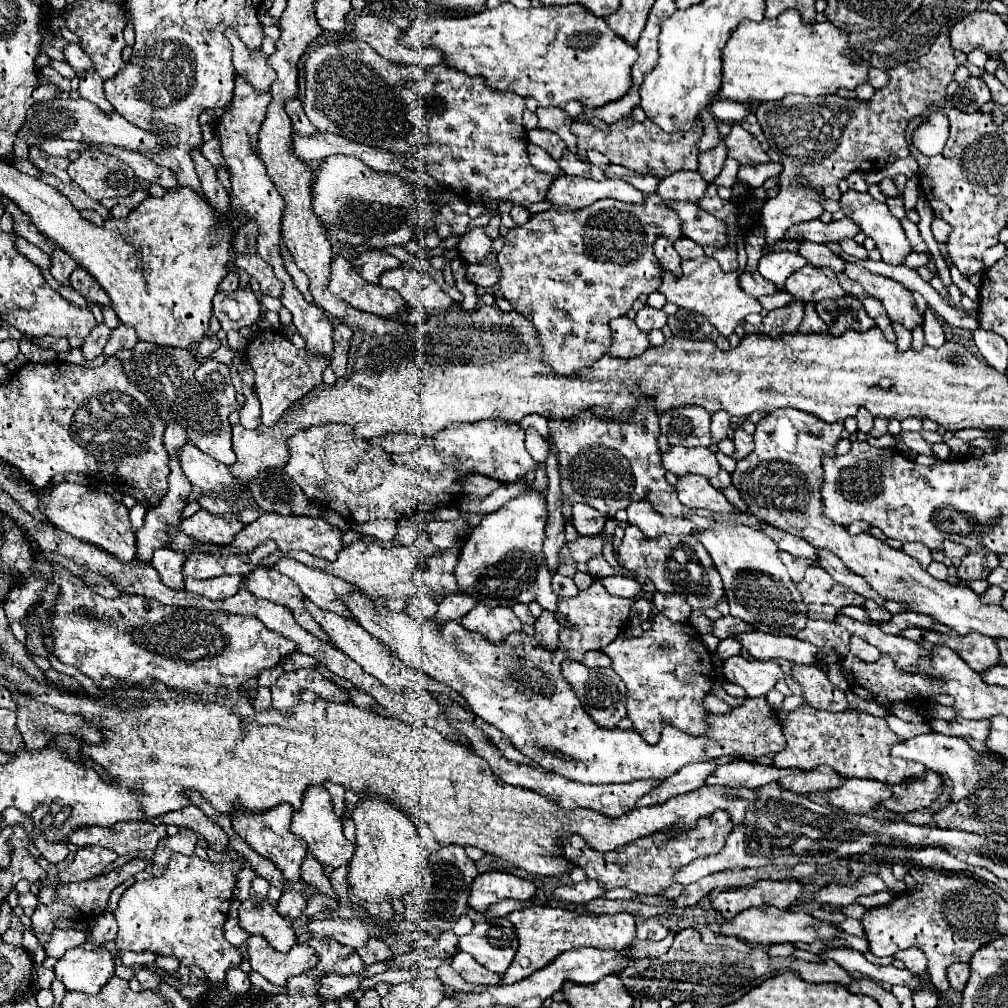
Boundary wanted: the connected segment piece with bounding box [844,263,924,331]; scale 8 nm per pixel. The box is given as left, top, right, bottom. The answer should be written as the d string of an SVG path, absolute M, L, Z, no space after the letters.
M846 263L844 273L850 279L858 281L870 297L874 297L882 303L882 307L886 309L892 323L900 323L908 331L924 325L924 315L916 309L916 301L904 285L896 283L894 279L884 279L882 275L870 273L868 269L864 269L856 263Z

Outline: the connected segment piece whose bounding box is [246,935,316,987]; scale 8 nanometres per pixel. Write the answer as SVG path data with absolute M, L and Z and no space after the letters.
M250 935L246 939L248 961L252 971L258 971L270 983L284 987L292 975L302 975L316 965L316 951L308 945L294 945L288 953L272 949L264 937Z

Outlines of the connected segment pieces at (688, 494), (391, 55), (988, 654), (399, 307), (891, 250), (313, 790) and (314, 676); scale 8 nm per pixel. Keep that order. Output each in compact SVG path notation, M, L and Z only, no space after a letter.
M686 475L678 479L676 491L678 491L680 503L690 509L708 509L712 513L738 513L726 501L726 497L718 489L714 489L708 483L708 479L700 475Z
M358 15L352 23L352 33L358 41L368 43L378 55L400 65L438 65L444 61L442 53L436 49L408 49L398 43L402 29L392 25L388 19L374 15Z
M906 629L900 635L904 635L906 639L912 641L930 641L934 645L946 645L952 651L956 651L974 671L984 673L986 669L994 667L1000 663L1000 651L998 645L992 637L980 635L980 633L970 633L970 635L942 635L942 633L934 633L934 631L924 631L924 629Z
M336 257L332 261L330 291L350 303L358 311L368 311L384 319L400 317L406 303L394 289L384 289L364 281L348 259Z
M848 191L848 193L844 193L842 199L840 199L840 207L844 209L846 217L854 219L854 221L862 227L862 231L876 241L878 251L882 253L882 261L884 261L884 263L902 265L904 259L912 253L912 245L910 245L910 241L906 239L906 233L904 233L900 221L888 211L888 205L886 205L886 203L880 203L880 201L872 199L868 193Z
M310 787L306 791L302 809L296 811L294 817L292 817L290 831L294 835L298 835L302 841L306 841L308 853L322 867L328 867L328 869L336 869L340 865L346 865L352 859L354 849L356 849L356 845L344 837L344 833L342 833L342 819L334 813L332 803L330 803L330 793L324 787Z
M298 669L298 671L292 671L292 673L284 673L270 687L272 705L278 711L288 713L300 701L300 693L304 689L314 691L316 695L320 695L326 701L334 701L334 703L348 703L350 701L346 691L342 691L330 679L322 677L316 669Z

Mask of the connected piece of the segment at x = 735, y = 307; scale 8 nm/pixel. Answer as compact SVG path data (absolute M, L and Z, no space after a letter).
M706 255L692 259L692 261L682 261L682 275L674 277L672 273L664 271L662 273L662 283L658 291L674 305L690 311L702 313L718 331L720 335L728 337L734 333L734 327L750 313L760 313L762 305L758 303L756 297L744 293L738 285L738 273L724 273L716 259L710 259Z

